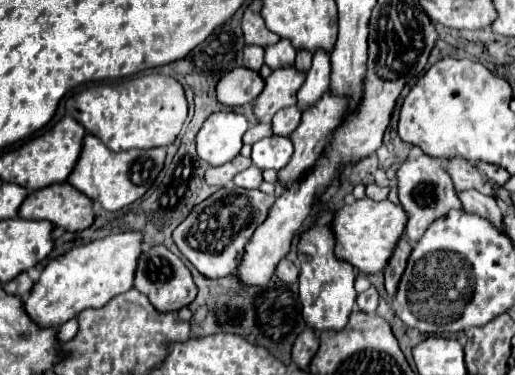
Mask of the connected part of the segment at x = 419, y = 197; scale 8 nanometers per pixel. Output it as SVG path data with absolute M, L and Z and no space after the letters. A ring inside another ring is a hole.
M426 154L418 156L416 160L408 158L396 172L396 186L398 186L400 204L408 214L406 236L410 236L410 240L418 240L422 232L432 224L432 220L442 216L442 212L448 212L450 208L462 208L462 204L458 204L454 184L450 176L446 176L446 170L440 158L432 158Z

